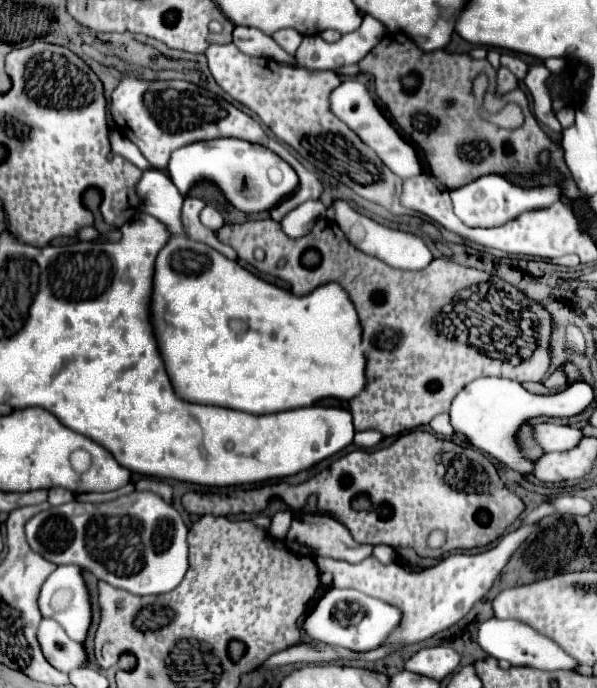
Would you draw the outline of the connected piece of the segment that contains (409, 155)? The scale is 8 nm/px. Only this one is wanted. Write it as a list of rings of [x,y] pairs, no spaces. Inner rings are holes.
[[[344,80],[332,94],[330,94],[330,104],[332,104],[332,112],[346,122],[378,156],[380,160],[400,178],[412,178],[412,176],[420,176],[422,174],[422,162],[418,158],[416,148],[406,142],[400,132],[386,120],[386,116],[380,112],[380,108],[376,106],[376,102],[370,98],[368,88],[362,82],[356,80]]]

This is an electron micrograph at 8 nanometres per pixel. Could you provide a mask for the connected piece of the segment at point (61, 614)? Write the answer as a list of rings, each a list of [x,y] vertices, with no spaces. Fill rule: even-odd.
[[[58,566],[40,588],[38,608],[40,608],[44,618],[56,620],[68,632],[70,638],[74,638],[78,642],[84,642],[88,626],[92,622],[92,610],[90,610],[88,590],[86,590],[86,584],[82,580],[80,568],[78,566]]]

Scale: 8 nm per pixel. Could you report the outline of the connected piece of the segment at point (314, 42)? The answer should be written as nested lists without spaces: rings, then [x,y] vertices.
[[[364,16],[362,26],[338,42],[328,44],[320,36],[306,36],[296,50],[296,62],[312,70],[334,70],[360,62],[382,38],[384,26],[372,16]]]

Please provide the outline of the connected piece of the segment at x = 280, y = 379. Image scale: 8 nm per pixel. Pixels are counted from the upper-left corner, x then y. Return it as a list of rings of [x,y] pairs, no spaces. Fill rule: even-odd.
[[[184,226],[182,234],[172,234],[172,242],[156,258],[152,320],[168,376],[178,396],[188,402],[228,406],[250,414],[272,414],[312,406],[322,398],[348,402],[366,388],[362,328],[356,308],[340,284],[328,282],[306,296],[296,296],[254,276],[214,248],[190,240]],[[230,320],[246,322],[248,330],[234,332]]]

